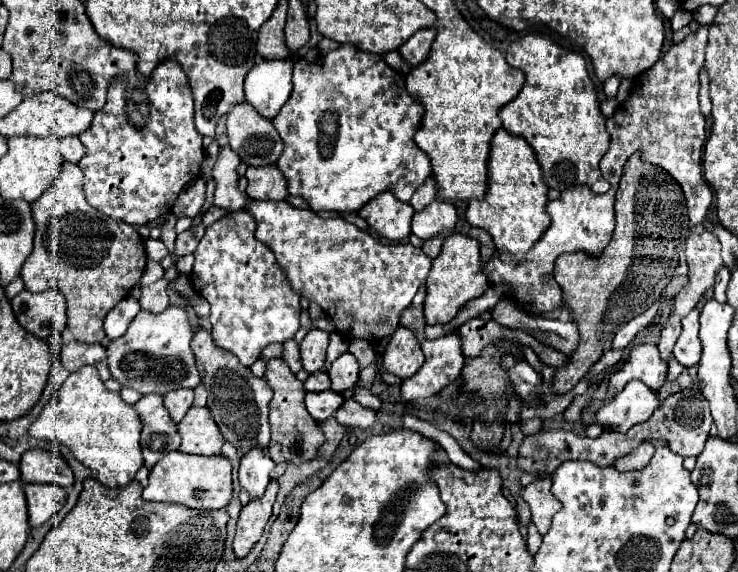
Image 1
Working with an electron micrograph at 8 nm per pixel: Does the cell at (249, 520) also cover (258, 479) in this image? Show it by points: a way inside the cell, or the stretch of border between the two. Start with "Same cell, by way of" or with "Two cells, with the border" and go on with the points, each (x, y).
Two cells, with the border (251, 499), (255, 499), (259, 496), (262, 496), (265, 493), (265, 490), (267, 489), (269, 482), (272, 480)

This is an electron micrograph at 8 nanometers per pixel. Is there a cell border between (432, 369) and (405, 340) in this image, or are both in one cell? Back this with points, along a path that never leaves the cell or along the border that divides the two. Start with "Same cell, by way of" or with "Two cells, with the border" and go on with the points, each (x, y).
Two cells, with the border (402, 381), (414, 376), (425, 363), (425, 355), (420, 343)

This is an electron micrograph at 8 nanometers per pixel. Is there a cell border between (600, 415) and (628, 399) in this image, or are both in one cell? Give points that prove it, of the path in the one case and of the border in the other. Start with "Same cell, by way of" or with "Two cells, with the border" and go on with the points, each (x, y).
Same cell, by way of (614, 407)

